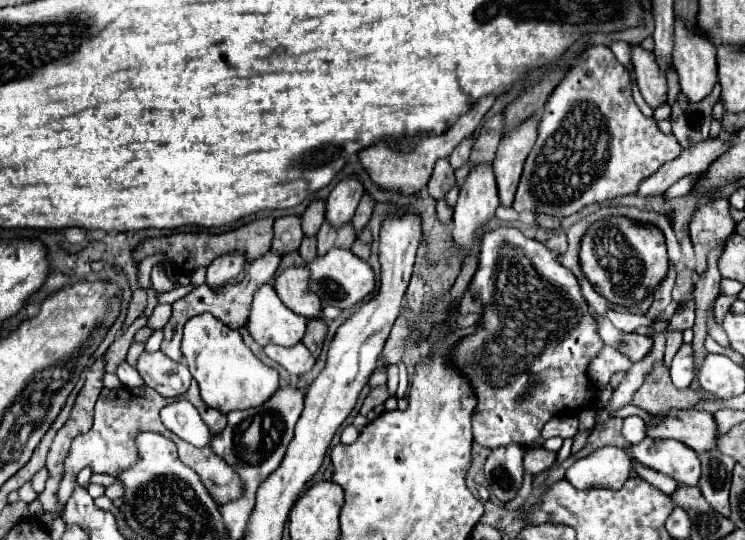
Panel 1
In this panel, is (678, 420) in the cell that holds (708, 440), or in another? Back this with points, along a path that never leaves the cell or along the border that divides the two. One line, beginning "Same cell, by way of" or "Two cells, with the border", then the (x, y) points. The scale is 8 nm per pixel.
Same cell, by way of (688, 432)

